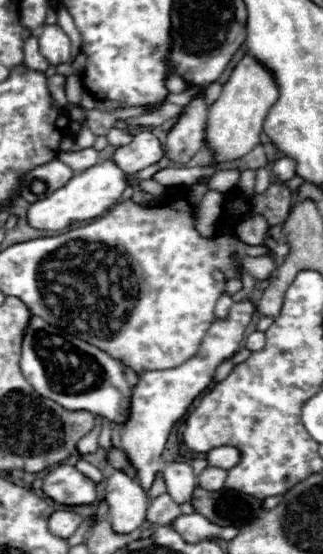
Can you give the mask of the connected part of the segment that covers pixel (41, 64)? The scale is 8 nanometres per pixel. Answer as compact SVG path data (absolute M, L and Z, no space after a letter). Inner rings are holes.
M35 34L25 40L25 60L23 60L23 64L29 70L37 70L37 72L45 72L49 68L49 62L39 54L39 44L37 44Z

